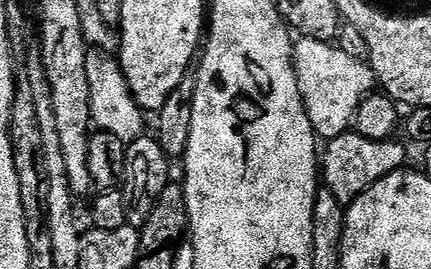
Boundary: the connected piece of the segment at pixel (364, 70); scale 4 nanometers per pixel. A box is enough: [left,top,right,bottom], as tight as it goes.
[294,38,377,140]

